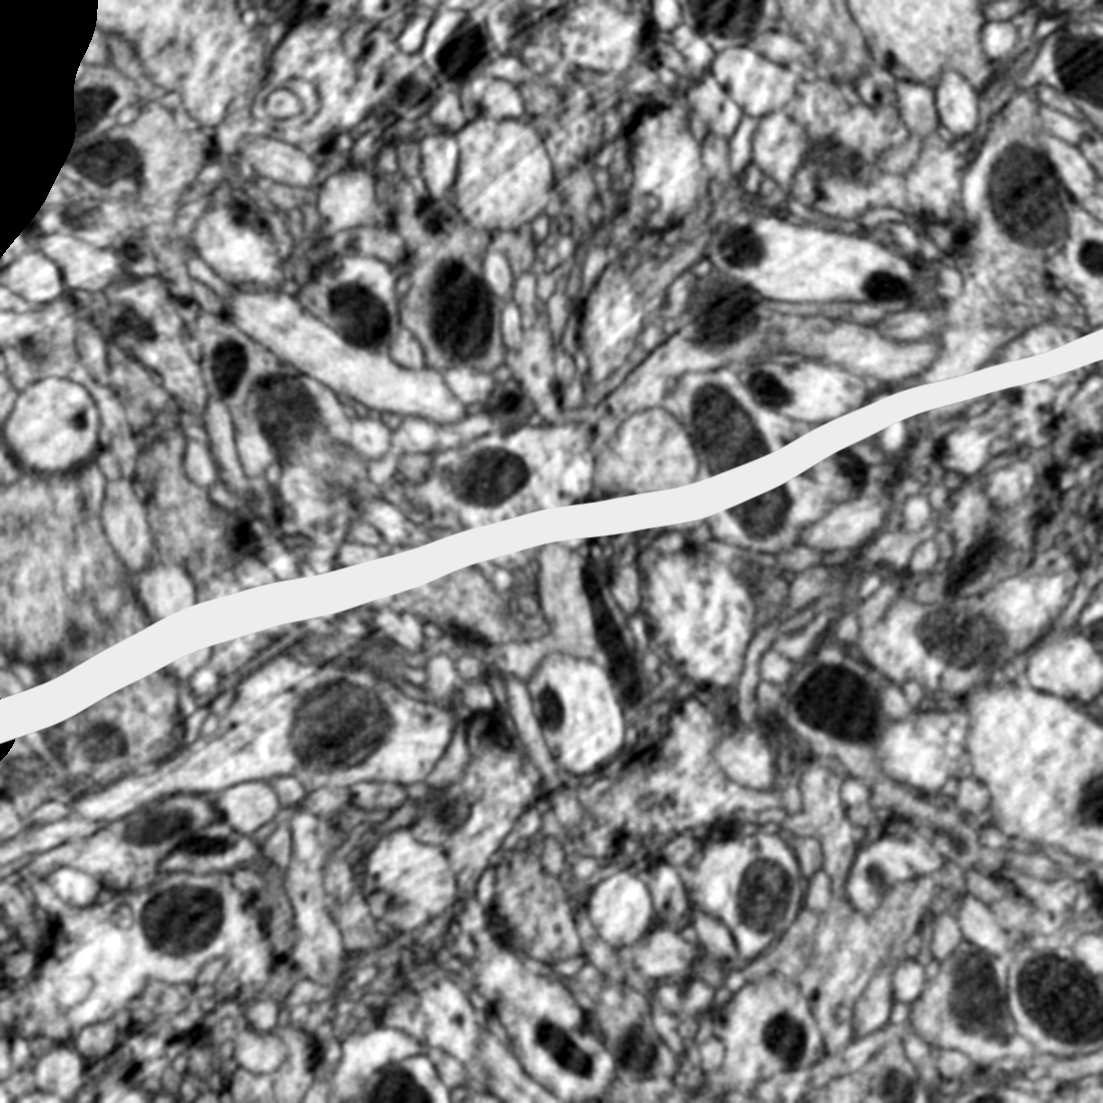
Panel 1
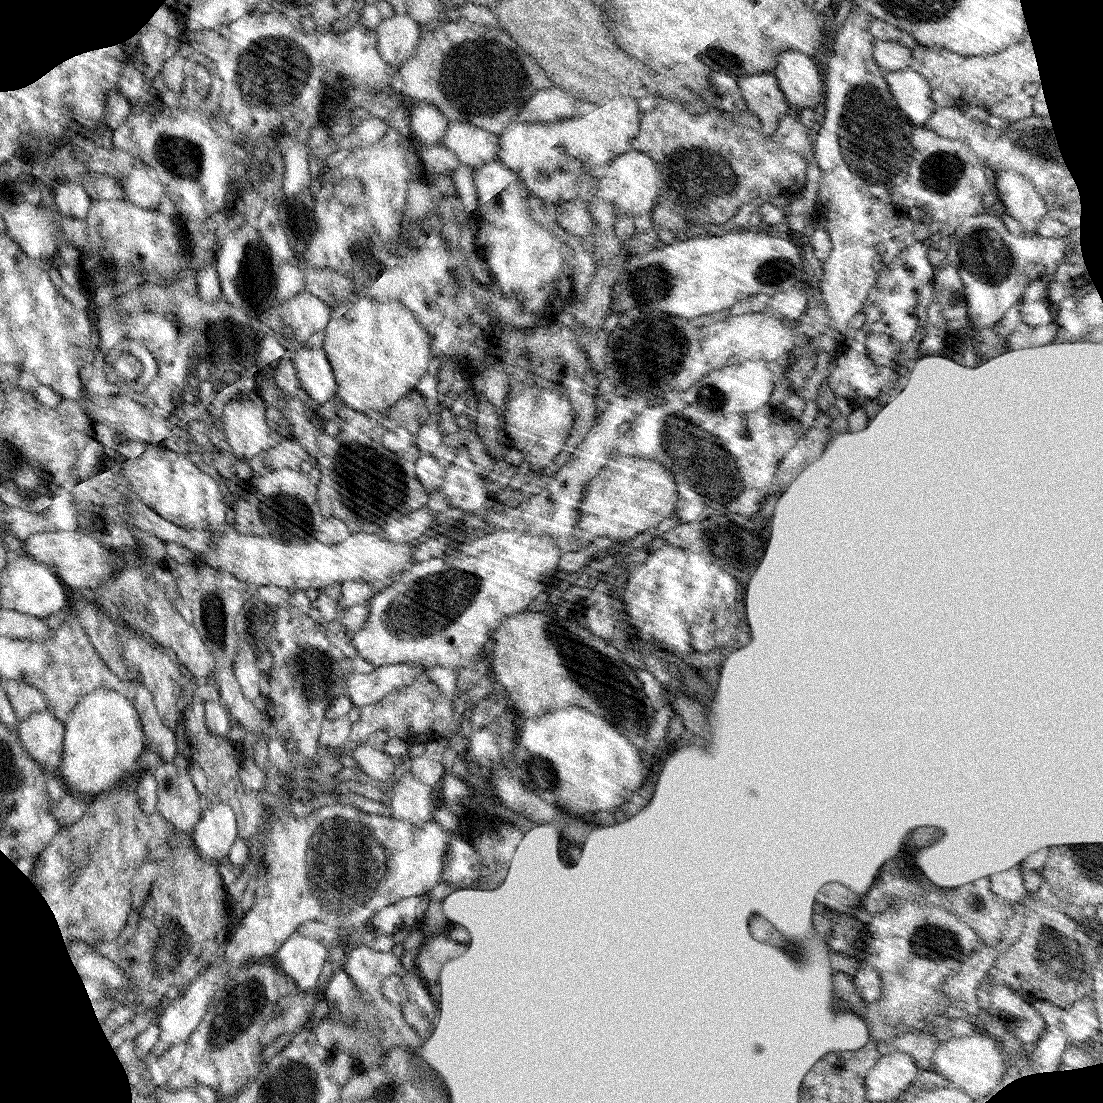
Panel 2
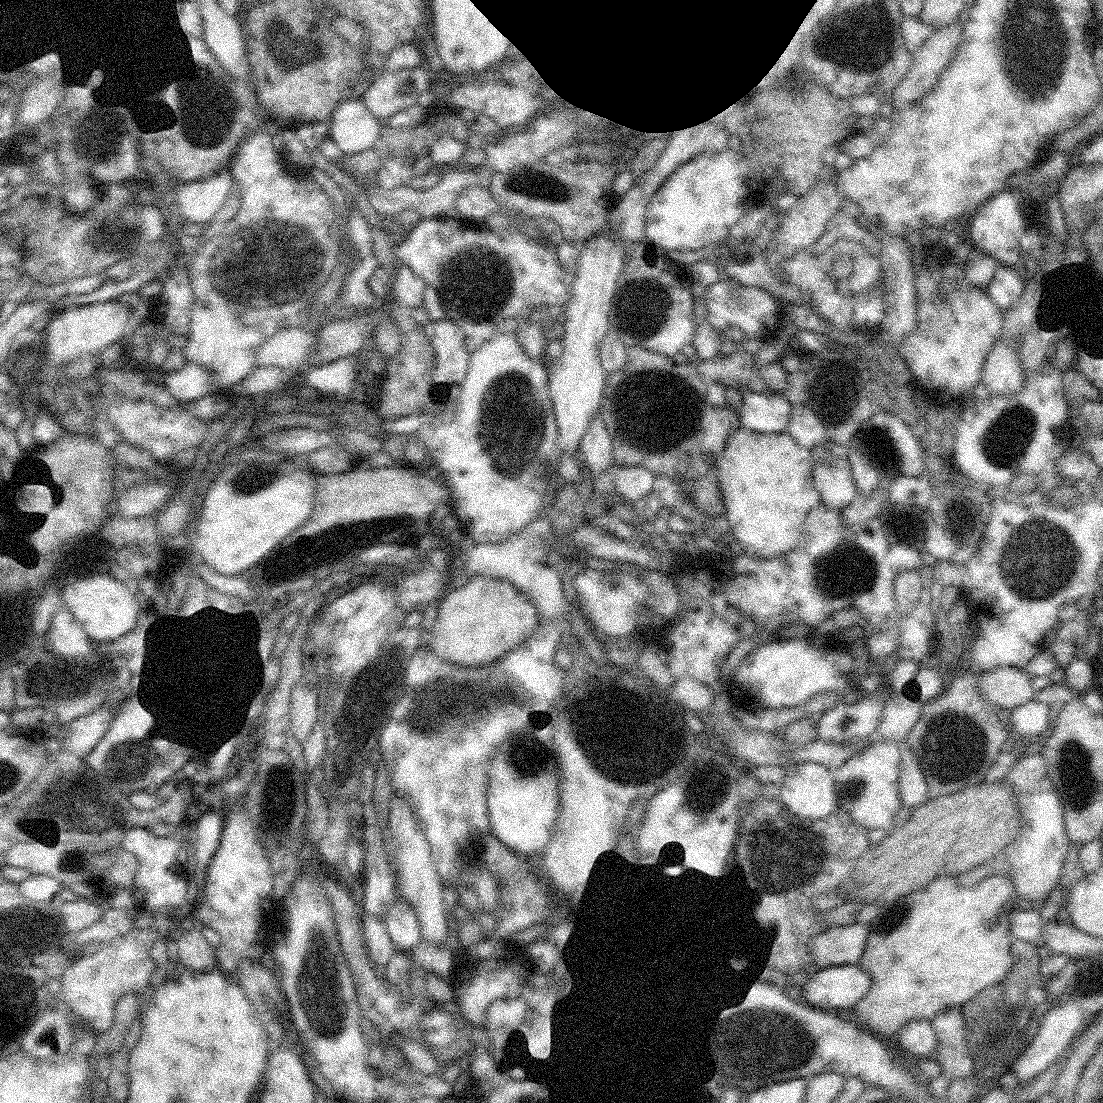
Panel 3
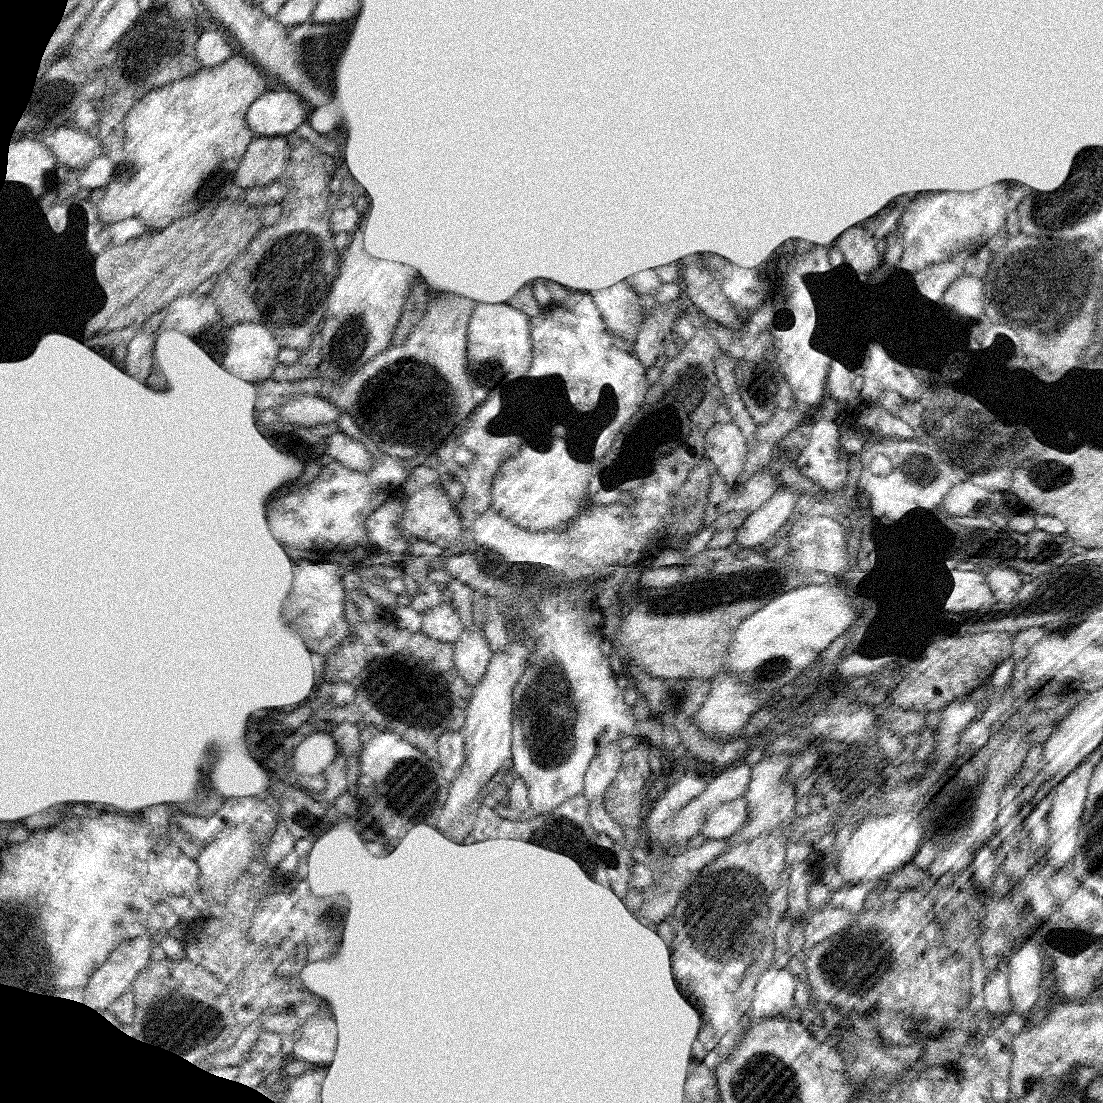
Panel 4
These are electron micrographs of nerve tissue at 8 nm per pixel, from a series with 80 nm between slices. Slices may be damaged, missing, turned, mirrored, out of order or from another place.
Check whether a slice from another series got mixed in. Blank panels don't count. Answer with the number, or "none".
none

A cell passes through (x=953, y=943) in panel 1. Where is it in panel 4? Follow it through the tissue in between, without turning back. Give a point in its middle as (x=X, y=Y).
(x=964, y=297)

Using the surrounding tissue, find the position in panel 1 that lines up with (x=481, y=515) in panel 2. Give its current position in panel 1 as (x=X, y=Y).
(x=541, y=403)

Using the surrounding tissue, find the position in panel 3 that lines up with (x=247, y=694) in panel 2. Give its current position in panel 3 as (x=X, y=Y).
(x=466, y=197)

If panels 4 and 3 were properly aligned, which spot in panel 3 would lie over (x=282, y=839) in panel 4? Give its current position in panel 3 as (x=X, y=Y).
(x=763, y=235)

